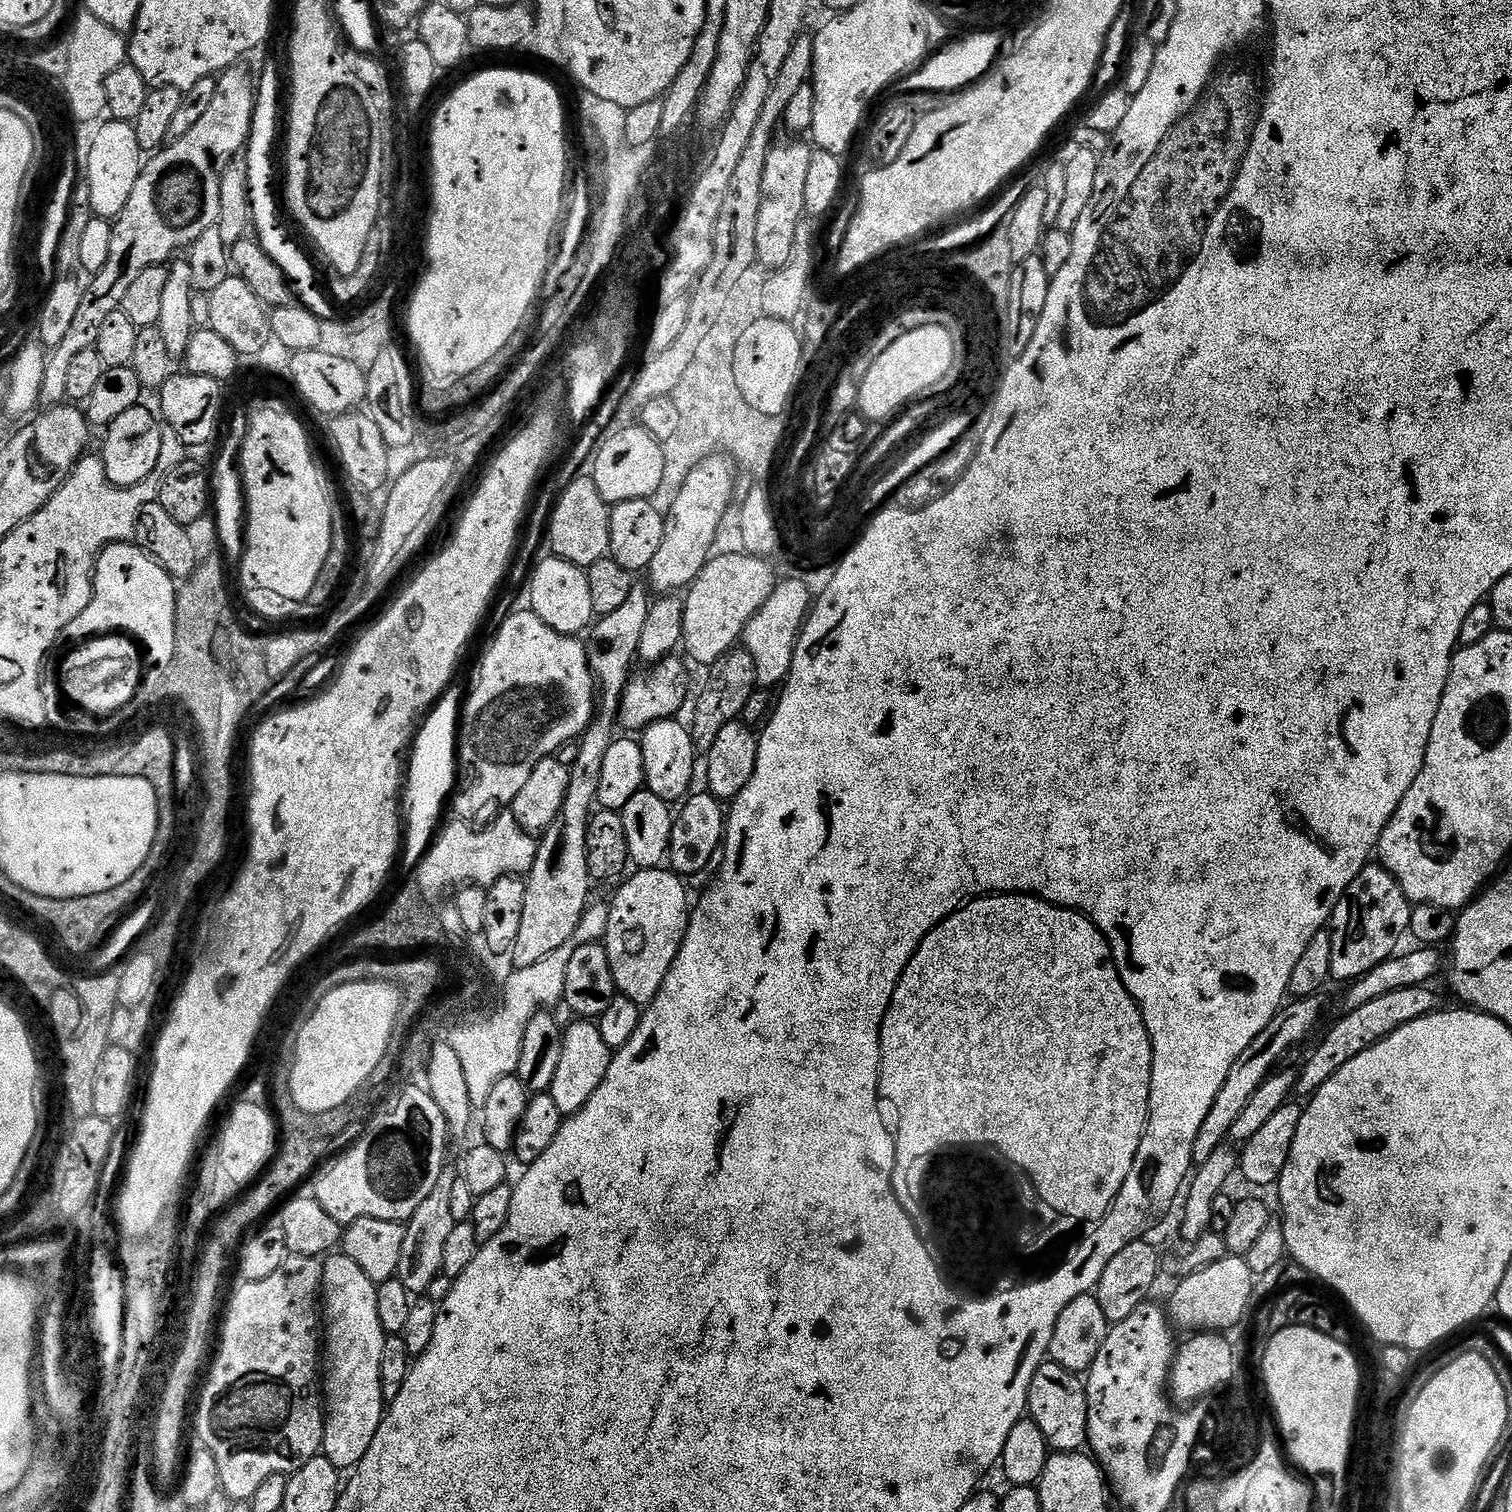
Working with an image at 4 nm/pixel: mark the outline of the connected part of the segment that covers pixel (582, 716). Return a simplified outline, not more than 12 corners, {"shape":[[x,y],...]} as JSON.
{"shape":[[501,622],[459,717],[457,821],[511,809],[598,707],[585,641]]}

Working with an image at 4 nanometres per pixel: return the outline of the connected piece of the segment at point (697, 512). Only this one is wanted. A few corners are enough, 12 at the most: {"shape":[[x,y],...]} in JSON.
{"shape":[[725,455],[701,463],[664,517],[646,569],[653,593],[708,565],[738,483]]}

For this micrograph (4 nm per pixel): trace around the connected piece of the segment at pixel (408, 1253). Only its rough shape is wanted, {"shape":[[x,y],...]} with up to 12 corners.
{"shape":[[457,1169],[407,1221],[395,1277],[413,1296],[442,1274]]}

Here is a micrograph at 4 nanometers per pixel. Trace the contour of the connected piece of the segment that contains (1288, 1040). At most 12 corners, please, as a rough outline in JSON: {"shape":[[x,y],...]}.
{"shape":[[1320,996],[1285,1003],[1218,1090],[1193,1165],[1231,1137],[1250,1094],[1319,1026]]}

